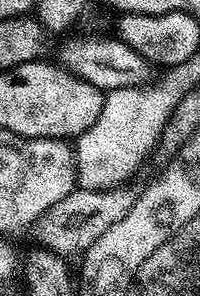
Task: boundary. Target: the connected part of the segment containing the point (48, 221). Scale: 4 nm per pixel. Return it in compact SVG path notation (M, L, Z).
M74 188L63 200L59 200L59 204L51 204L51 208L47 208L45 214L40 214L35 219L31 227L31 235L38 247L50 250L52 254L59 254L62 258L72 259L72 254L76 256L84 255L86 250L91 248L91 244L95 244L95 240L99 240L99 236L103 236L103 232L107 232L107 228L111 228L111 224L119 224L119 220L123 220L123 216L127 216L129 209L133 207L134 191L129 188L118 188L115 190L83 190Z

